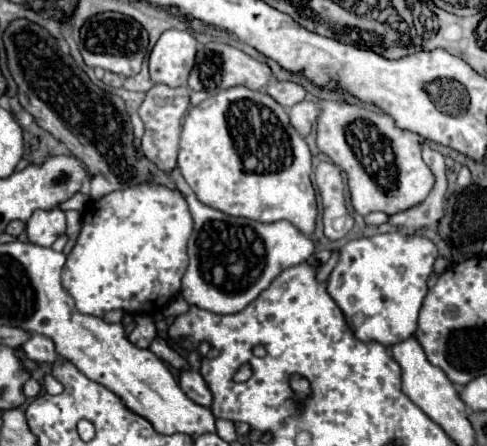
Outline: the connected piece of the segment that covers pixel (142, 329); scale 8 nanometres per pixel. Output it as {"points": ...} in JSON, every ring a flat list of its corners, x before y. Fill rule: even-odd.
{"points":[[137,316,137,326,135,330,129,334,129,340,139,346,139,348,149,348,149,344,153,342,153,338,157,336,155,332,155,324,149,316]]}

